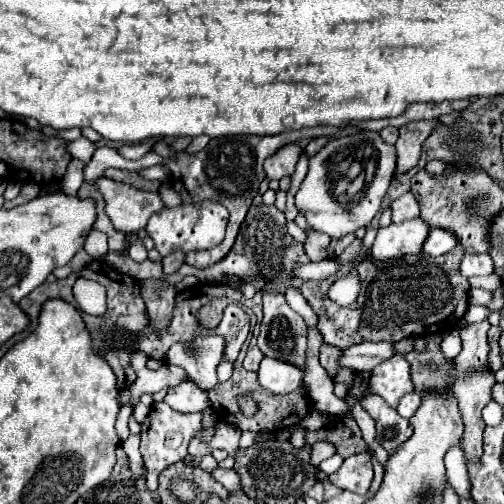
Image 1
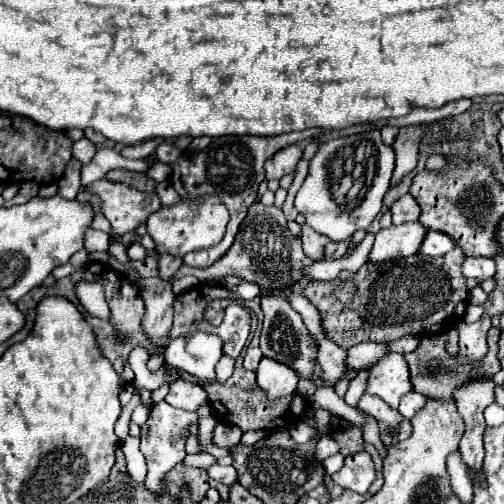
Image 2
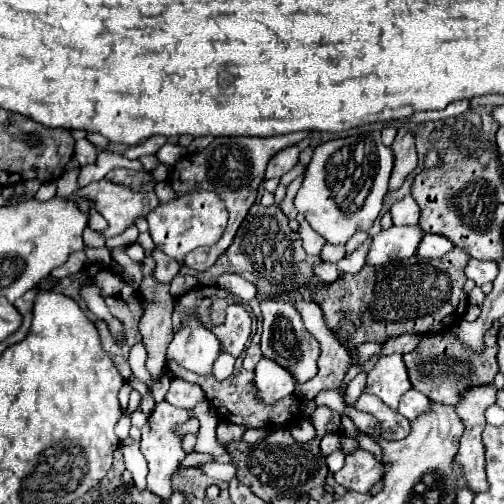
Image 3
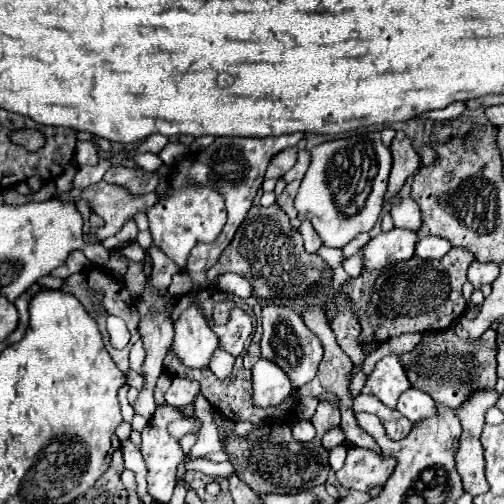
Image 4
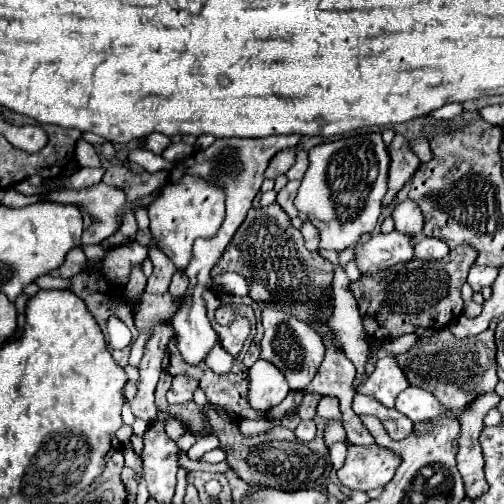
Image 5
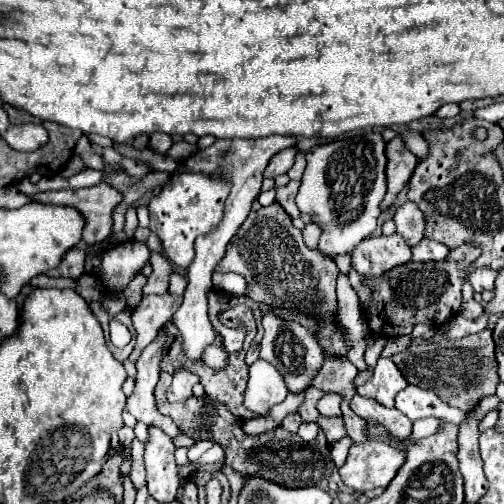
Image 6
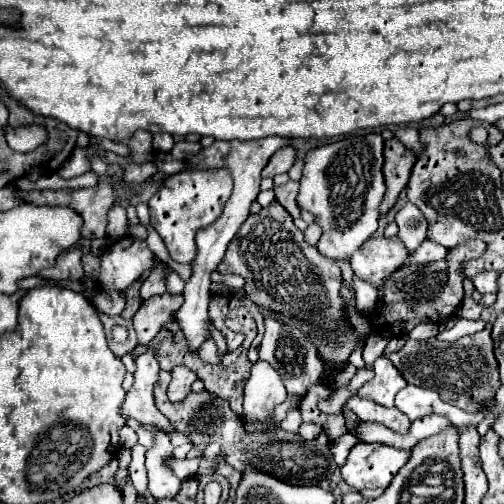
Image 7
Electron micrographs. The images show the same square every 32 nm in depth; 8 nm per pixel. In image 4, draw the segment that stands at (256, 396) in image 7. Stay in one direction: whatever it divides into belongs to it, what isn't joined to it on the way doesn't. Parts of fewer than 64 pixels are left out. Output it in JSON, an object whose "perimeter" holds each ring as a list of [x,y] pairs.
{"perimeter":[[[260,358],[252,368],[252,388],[254,388],[254,404],[258,406],[274,406],[292,394],[292,382],[282,372],[278,364]]]}

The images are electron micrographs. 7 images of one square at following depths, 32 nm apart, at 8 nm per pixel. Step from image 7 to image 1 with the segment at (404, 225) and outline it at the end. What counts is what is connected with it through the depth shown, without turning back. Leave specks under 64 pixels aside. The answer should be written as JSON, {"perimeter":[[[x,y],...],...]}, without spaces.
{"perimeter":[[[412,192],[402,194],[398,200],[392,202],[390,208],[392,208],[392,222],[404,222],[404,220],[416,218],[420,214],[420,208],[418,208]]]}

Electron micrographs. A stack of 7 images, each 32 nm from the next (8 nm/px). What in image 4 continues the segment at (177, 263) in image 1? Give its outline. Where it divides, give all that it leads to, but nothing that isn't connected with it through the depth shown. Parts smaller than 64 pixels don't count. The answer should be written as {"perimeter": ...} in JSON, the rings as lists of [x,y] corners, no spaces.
{"perimeter":[[[152,246],[148,250],[152,262],[154,262],[154,268],[152,268],[152,276],[150,276],[150,282],[154,288],[164,288],[164,286],[170,286],[170,280],[176,272],[180,272],[180,266],[170,260],[168,256],[164,256],[164,252],[160,252],[160,248]]]}

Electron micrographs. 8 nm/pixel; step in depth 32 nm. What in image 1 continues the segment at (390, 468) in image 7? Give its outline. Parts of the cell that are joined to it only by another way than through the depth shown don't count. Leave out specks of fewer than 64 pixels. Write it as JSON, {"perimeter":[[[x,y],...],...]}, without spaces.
{"perimeter":[[[356,454],[356,456],[346,458],[344,464],[340,466],[340,470],[330,474],[328,478],[334,486],[364,496],[370,490],[370,484],[374,478],[370,454]]]}

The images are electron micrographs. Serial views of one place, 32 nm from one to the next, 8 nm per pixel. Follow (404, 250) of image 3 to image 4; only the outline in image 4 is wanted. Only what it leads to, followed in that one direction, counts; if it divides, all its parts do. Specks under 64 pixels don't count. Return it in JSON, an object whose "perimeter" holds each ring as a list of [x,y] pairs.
{"perimeter":[[[392,228],[388,232],[380,232],[364,246],[364,268],[378,270],[382,264],[408,260],[414,256],[418,244],[418,232],[408,232],[402,228]]]}

